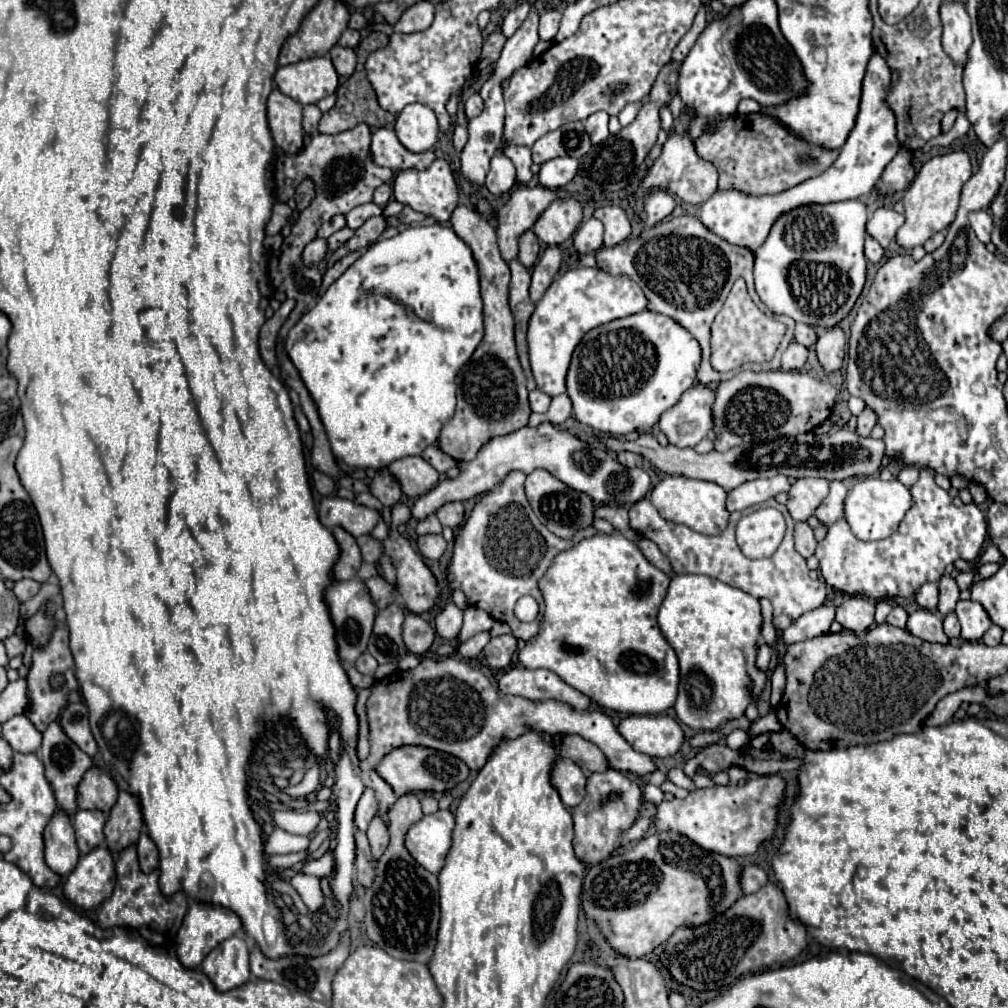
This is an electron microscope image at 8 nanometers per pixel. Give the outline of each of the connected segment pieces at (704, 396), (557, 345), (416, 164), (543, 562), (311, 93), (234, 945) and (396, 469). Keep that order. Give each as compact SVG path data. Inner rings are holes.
M700 383L692 385L680 401L662 413L660 417L660 431L668 437L672 445L678 447L694 447L706 433L712 429L712 403L714 391L702 387ZM692 423L692 433L682 433L680 425Z
M576 267L556 277L544 297L536 303L536 309L528 323L530 363L538 389L550 397L566 393L566 371L570 365L570 355L580 343L582 335L598 325L646 309L648 299L644 291L626 275L610 275L600 269Z
M380 127L372 135L372 153L374 161L380 167L388 167L392 171L404 171L404 169L428 169L430 163L436 159L434 151L424 153L412 153L408 151L396 137L396 133L388 127Z
M512 471L498 483L498 487L478 497L470 517L454 539L452 563L446 567L446 581L452 591L460 589L466 595L466 603L470 607L478 607L492 619L510 625L514 637L528 641L538 635L542 615L538 613L538 617L530 623L518 621L514 615L516 601L524 595L530 595L542 607L542 595L538 595L538 579L546 573L546 567L550 567L554 555L558 555L558 551L570 549L574 543L590 535L596 535L596 529L578 529L572 539L560 539L550 533L538 521L526 501L522 487L524 479L526 475L522 471ZM536 525L540 525L540 531Z
M312 57L278 67L274 83L284 95L292 97L300 105L308 105L336 93L338 73L328 57Z
M232 935L224 939L204 957L200 969L210 975L210 979L220 991L228 991L246 983L246 979L250 979L250 967L248 945L244 937Z
M420 455L398 459L388 469L408 497L420 497L438 483L438 471Z

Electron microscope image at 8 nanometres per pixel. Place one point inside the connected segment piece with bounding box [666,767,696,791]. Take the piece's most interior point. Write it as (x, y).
(676, 775)

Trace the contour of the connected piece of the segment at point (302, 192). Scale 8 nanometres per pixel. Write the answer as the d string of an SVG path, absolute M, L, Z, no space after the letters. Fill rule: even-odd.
M310 181L300 183L294 197L296 197L296 203L298 203L298 211L300 211L302 207L308 207L310 201L314 199L314 183L310 183Z

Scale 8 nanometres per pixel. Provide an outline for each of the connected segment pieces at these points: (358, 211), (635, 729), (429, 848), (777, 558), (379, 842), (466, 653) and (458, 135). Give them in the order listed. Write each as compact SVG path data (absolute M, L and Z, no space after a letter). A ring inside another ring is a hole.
M364 203L364 205L358 205L354 207L348 215L346 215L346 221L348 221L348 227L350 229L358 229L364 225L366 219L374 217L374 215L380 215L382 213L382 207L378 207L376 203Z
M630 715L618 725L620 735L652 759L672 757L684 743L684 731L670 715Z
M438 809L436 813L424 815L420 821L412 823L406 831L404 845L410 855L430 873L438 873L450 849L450 835L454 829L452 811Z
M640 499L638 503L634 503L630 507L628 515L630 515L630 527L638 535L654 541L658 545L658 549L668 557L668 561L670 561L670 565L674 567L676 573L686 571L686 573L710 575L714 579L720 579L720 581L724 581L732 587L738 587L738 589L750 593L756 599L770 599L770 603L774 607L772 625L774 625L776 631L786 629L794 619L798 619L800 615L820 607L826 601L826 585L820 579L816 579L816 581L810 579L806 559L794 549L794 539L792 539L794 519L790 517L790 513L784 505L776 503L776 499L768 499L762 505L754 505L750 509L730 513L728 527L722 533L712 535L712 537L696 533L696 531L688 529L686 525L678 525L678 523L662 519L648 499ZM760 507L776 507L778 511L782 511L782 515L786 517L786 537L772 557L768 557L768 559L748 559L748 557L742 555L742 551L740 551L740 547L734 539L734 527L746 513L752 513Z
M378 817L372 819L372 823L368 825L368 841L370 841L370 849L372 849L372 857L374 861L380 859L380 855L386 851L388 847L388 831L386 831L386 823Z
M482 631L482 633L470 637L468 641L464 641L464 643L458 647L458 651L460 651L462 657L472 659L472 657L478 657L478 655L480 655L480 651L486 647L488 641L490 641L490 633L488 633L488 631Z
M456 125L454 127L454 135L452 135L452 141L454 141L454 147L456 151L462 151L466 141L468 141L468 129L462 127L462 125Z

